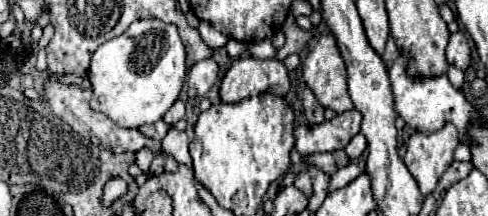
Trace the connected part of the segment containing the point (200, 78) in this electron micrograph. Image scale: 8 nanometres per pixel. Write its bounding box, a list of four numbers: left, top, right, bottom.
[187,60,219,98]

